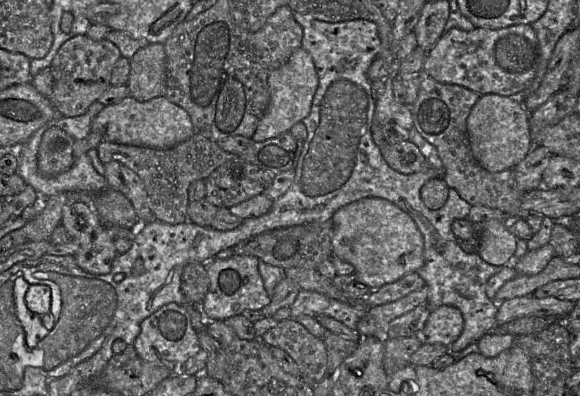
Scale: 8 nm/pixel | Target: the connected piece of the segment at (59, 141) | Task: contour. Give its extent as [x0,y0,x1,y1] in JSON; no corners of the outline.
[38,127,100,178]

